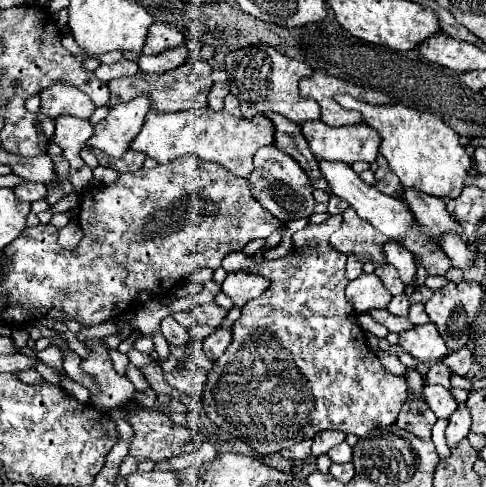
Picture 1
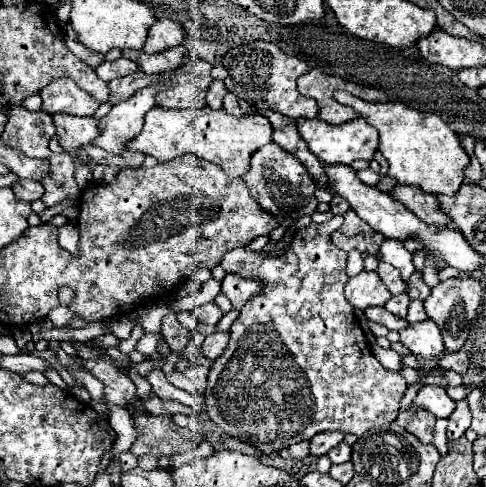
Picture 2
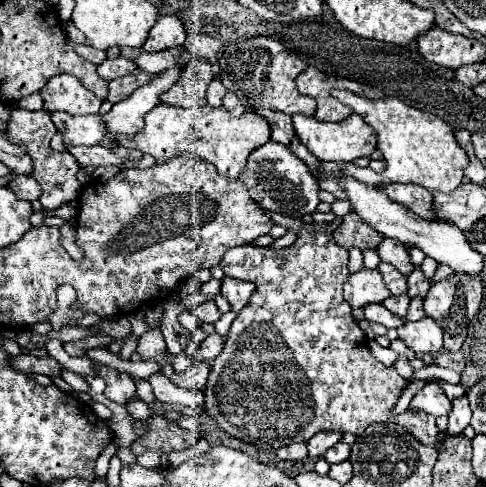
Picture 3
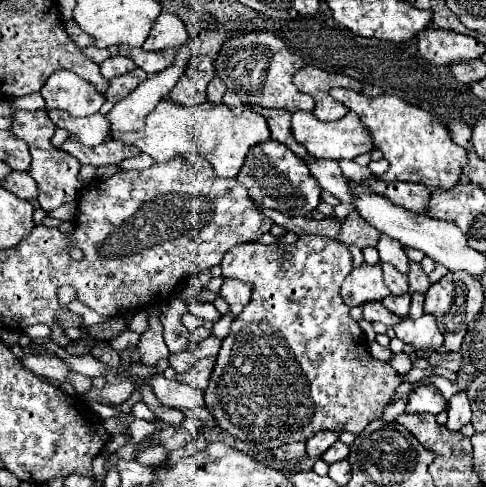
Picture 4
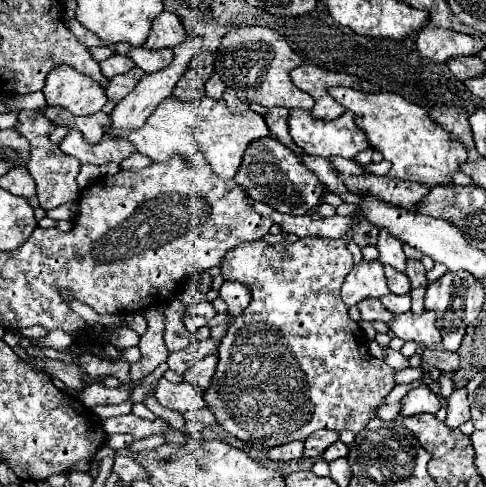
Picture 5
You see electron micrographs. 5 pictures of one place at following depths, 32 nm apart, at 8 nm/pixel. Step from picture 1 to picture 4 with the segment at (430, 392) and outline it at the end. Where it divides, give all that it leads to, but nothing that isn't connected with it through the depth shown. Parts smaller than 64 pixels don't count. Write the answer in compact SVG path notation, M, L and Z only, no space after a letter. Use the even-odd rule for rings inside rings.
M422 384L410 392L410 398L406 404L406 414L420 414L420 412L438 414L442 410L446 410L446 400L442 398L442 394L438 392L436 386Z

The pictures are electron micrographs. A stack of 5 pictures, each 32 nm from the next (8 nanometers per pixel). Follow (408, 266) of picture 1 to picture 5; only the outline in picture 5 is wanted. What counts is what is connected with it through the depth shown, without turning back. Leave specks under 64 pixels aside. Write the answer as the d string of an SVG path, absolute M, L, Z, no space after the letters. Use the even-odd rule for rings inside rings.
M386 228L380 230L376 248L378 248L378 252L380 252L378 260L380 260L382 264L390 264L390 266L394 266L396 270L402 270L402 272L404 272L404 268L406 268L406 254L402 252L402 242L400 242L396 236L392 236Z

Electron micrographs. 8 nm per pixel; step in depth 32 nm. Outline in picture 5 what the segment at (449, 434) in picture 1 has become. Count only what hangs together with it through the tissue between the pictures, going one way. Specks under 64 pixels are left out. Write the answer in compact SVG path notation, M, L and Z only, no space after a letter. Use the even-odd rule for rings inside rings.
M456 388L450 396L448 396L448 416L446 416L446 424L452 428L458 428L462 422L470 420L470 404L466 398L466 388Z

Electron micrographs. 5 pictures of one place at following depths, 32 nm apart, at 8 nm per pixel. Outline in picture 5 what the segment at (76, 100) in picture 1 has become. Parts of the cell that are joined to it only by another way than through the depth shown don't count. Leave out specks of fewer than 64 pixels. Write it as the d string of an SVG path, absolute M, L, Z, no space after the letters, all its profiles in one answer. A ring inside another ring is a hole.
M58 64L50 70L42 92L50 106L70 108L78 116L100 112L108 100L104 88L96 80L68 64Z

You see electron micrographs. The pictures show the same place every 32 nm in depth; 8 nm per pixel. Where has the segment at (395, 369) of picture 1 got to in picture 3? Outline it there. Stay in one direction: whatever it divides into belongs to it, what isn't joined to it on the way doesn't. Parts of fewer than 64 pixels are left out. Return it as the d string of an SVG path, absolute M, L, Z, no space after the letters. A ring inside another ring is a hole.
M372 340L372 342L368 342L368 348L370 348L370 352L372 352L372 356L374 358L378 358L384 366L392 366L394 362L396 362L396 358L398 358L398 354L394 352L394 350L390 350L390 348L382 348L382 346L378 346L378 342L376 340Z

